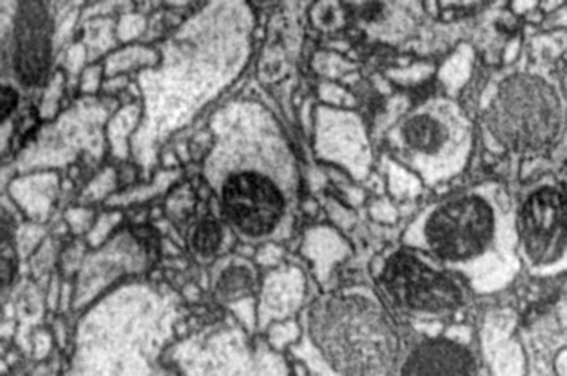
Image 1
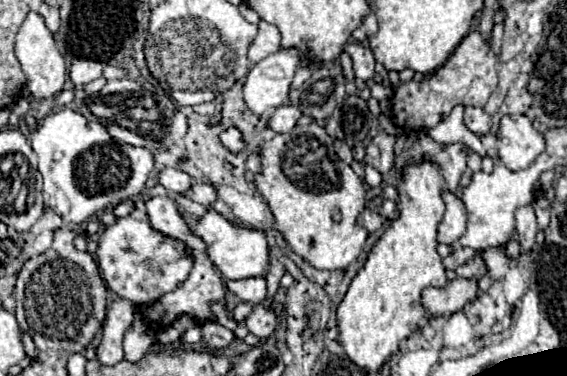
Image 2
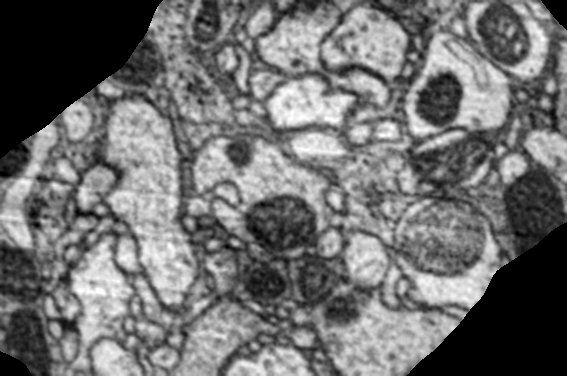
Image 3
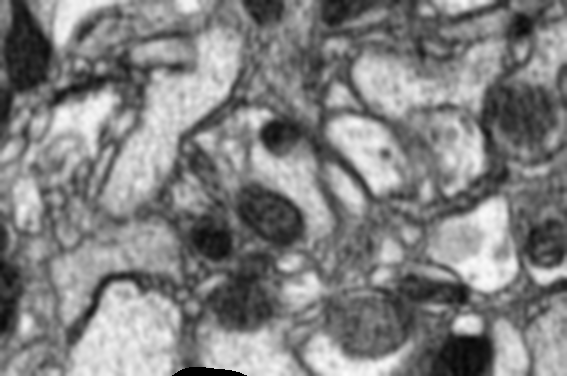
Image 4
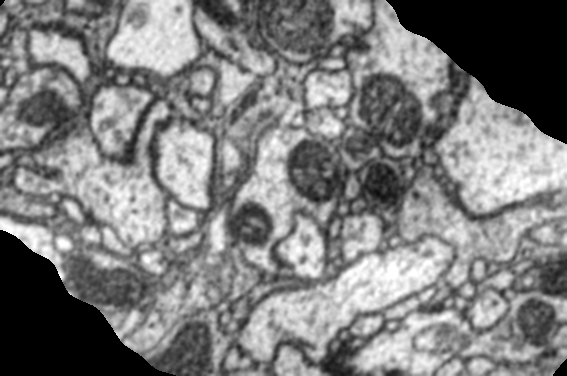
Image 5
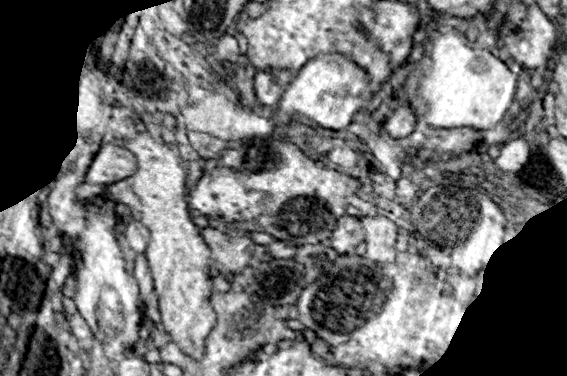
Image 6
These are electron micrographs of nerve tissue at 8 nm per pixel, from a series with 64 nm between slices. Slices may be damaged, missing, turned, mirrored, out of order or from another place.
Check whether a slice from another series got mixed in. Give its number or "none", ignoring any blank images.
none

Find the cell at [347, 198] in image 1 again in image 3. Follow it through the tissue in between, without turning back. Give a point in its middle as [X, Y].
[360, 134]

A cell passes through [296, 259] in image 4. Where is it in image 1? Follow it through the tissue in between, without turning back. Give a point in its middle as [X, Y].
[268, 256]

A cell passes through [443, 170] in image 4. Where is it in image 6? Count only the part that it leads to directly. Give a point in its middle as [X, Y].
[391, 24]

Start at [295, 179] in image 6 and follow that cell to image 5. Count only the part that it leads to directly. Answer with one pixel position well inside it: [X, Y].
[294, 169]

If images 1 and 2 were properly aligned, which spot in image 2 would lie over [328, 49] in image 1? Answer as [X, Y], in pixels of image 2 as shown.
[265, 333]

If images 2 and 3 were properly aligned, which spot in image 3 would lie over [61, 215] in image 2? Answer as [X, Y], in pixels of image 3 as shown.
[445, 33]

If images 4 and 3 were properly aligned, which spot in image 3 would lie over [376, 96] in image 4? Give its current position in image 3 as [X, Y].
[291, 57]

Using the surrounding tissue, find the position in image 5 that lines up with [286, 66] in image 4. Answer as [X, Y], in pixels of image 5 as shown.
[208, 282]

